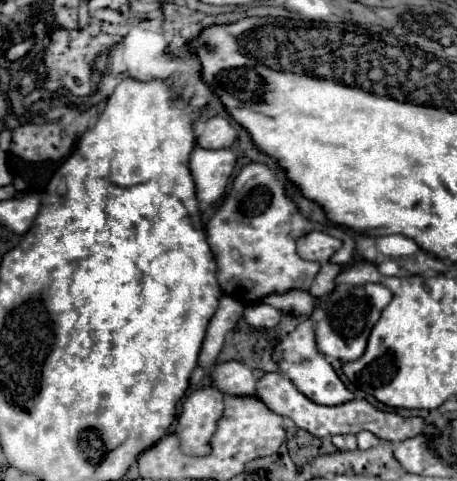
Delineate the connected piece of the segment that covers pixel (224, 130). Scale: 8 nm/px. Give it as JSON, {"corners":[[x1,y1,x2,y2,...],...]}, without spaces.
{"corners":[[212,117,206,121,204,133,196,139,198,147,206,149,224,149,230,147,236,139,236,131,224,117]]}

